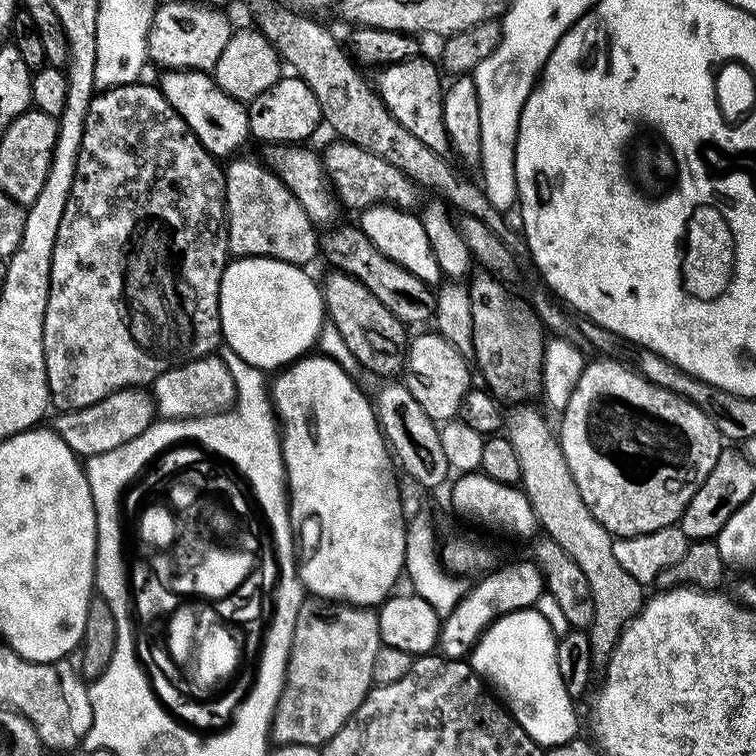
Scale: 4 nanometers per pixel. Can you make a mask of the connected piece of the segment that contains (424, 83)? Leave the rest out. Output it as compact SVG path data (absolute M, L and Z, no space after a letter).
M413 58L393 62L383 69L380 77L374 80L374 88L379 93L386 110L430 150L441 154L449 151L450 145L444 125L444 88L440 84L441 73L437 65L425 58Z

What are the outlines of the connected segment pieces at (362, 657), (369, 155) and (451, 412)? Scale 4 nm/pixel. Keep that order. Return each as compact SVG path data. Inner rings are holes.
M305 602L298 610L296 629L294 630L294 638L292 639L292 649L290 650L290 658L288 659L288 672L284 676L284 690L280 695L280 702L276 707L276 717L272 720L271 739L277 745L305 744L306 746L323 746L330 738L334 738L334 734L338 734L338 730L342 730L342 726L346 726L346 722L354 714L354 710L358 710L358 706L362 706L366 694L374 686L372 683L374 658L378 655L381 643L378 615L372 608L358 608L339 602L316 602L316 605L312 605L312 602Z
M339 138L333 141L333 144L322 152L322 163L329 185L343 207L344 204L348 208L356 208L355 210L373 208L375 204L388 204L391 208L405 210L421 207L421 189L406 173L360 145Z
M429 330L410 340L407 341L408 353L405 351L402 356L403 385L417 399L431 420L443 422L453 419L473 383L472 376L468 373L469 361L446 337L435 330Z

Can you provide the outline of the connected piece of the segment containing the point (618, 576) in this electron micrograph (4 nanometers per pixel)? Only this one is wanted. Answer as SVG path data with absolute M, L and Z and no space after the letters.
M516 406L506 416L506 439L518 454L518 466L522 466L520 484L528 496L530 506L536 515L536 523L545 528L547 539L558 542L574 562L586 574L586 582L590 582L590 594L594 602L594 618L592 627L587 629L592 647L592 663L604 666L612 649L620 641L620 635L628 626L628 621L636 617L636 613L644 606L646 599L645 585L639 584L622 565L614 559L614 539L590 514L586 502L582 502L582 494L578 494L578 486L574 482L574 474L570 474L570 466L566 466L566 458L560 449L559 439L548 429L544 416L532 406Z

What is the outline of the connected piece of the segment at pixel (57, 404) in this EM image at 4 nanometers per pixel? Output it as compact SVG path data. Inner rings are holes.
M135 82L107 88L93 95L84 124L82 146L76 159L74 185L67 199L54 254L51 255L51 282L48 288L48 305L44 315L44 357L50 404L60 412L82 410L94 406L102 398L120 392L123 388L148 386L163 374L190 360L211 357L216 347L221 347L220 334L220 283L225 266L230 263L228 251L228 226L224 206L225 169L205 151L198 138L166 102L155 83Z

